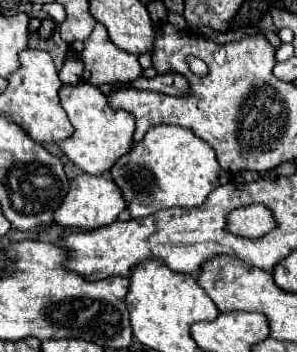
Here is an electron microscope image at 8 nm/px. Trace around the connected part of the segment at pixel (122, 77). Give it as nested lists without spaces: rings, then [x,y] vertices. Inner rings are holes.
[[[96,24],[94,32],[84,42],[84,50],[80,52],[80,56],[86,66],[84,80],[94,86],[134,82],[142,76],[138,54],[130,54],[114,46],[102,24]]]

